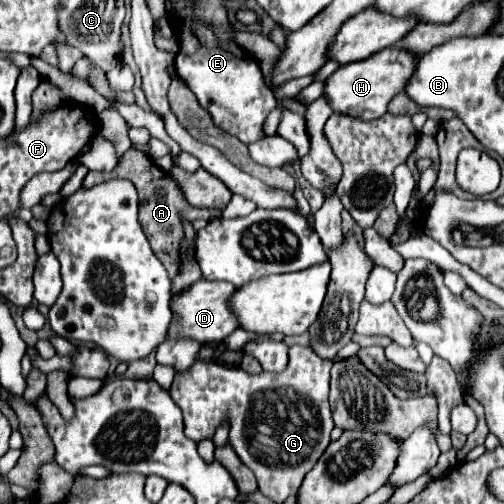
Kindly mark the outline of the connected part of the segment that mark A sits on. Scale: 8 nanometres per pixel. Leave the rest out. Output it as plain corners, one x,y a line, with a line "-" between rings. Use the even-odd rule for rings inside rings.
128,150
122,158
122,162
108,174
104,176
106,180
108,178
126,178
130,180
136,190
138,190
138,198
140,198
140,224
144,228
144,234
154,250
154,254
158,256
158,260
164,264
164,268
168,270
170,278
174,278
174,274
178,272
180,268
180,242
184,238
184,226
182,226
182,216
188,220
188,222
194,222
196,218
216,218
220,216
220,210
196,210
192,206
186,204
184,196
178,192
174,180
170,180
170,174
162,172
148,156
142,156
142,152
134,152
134,150

